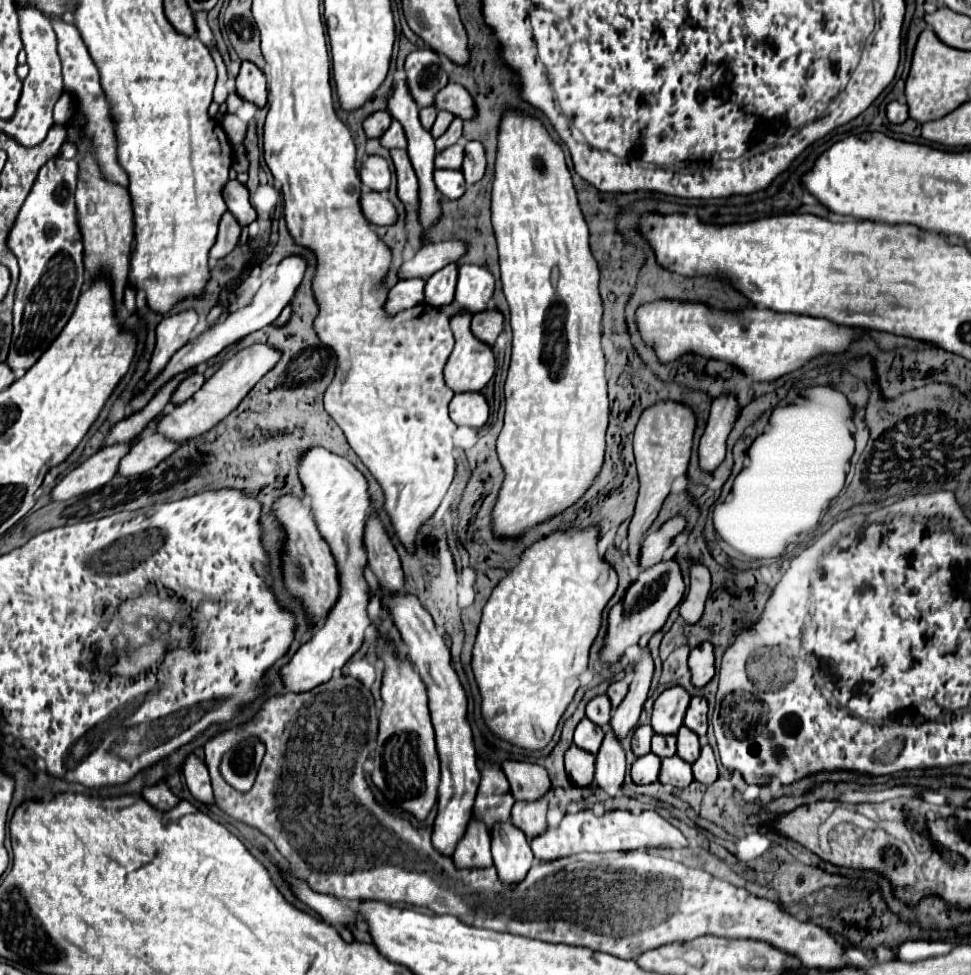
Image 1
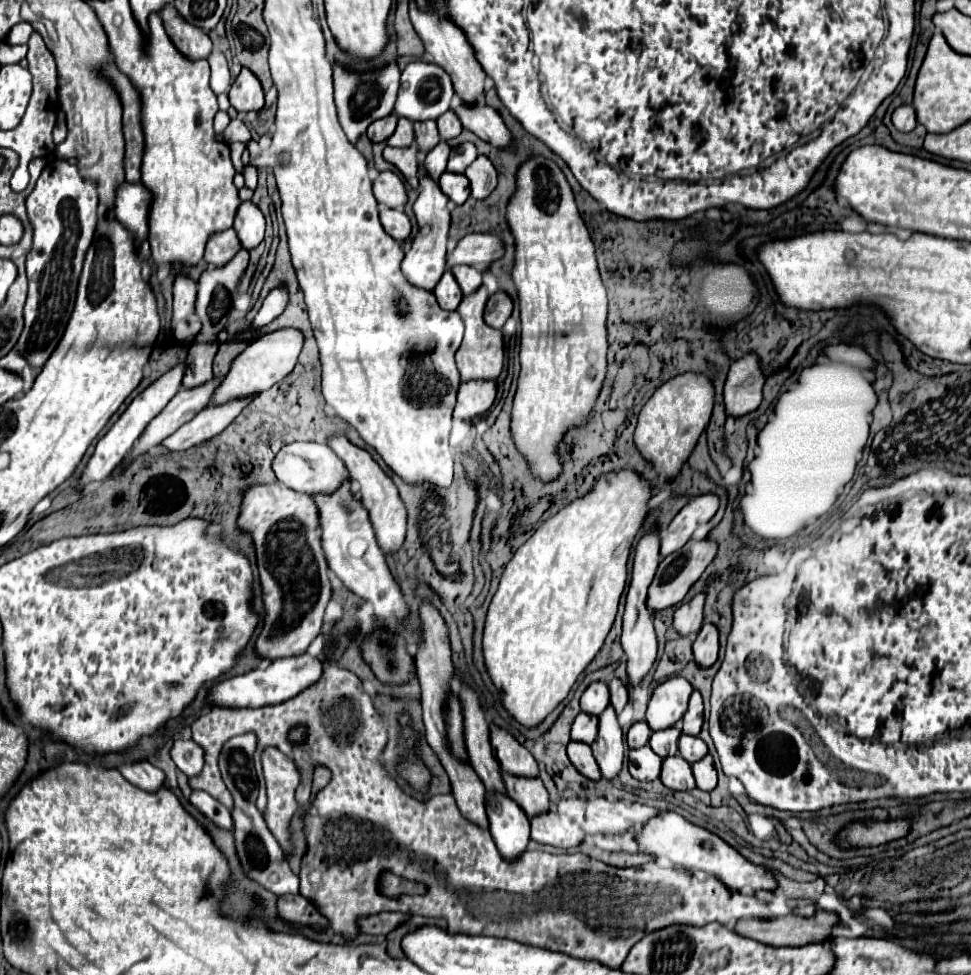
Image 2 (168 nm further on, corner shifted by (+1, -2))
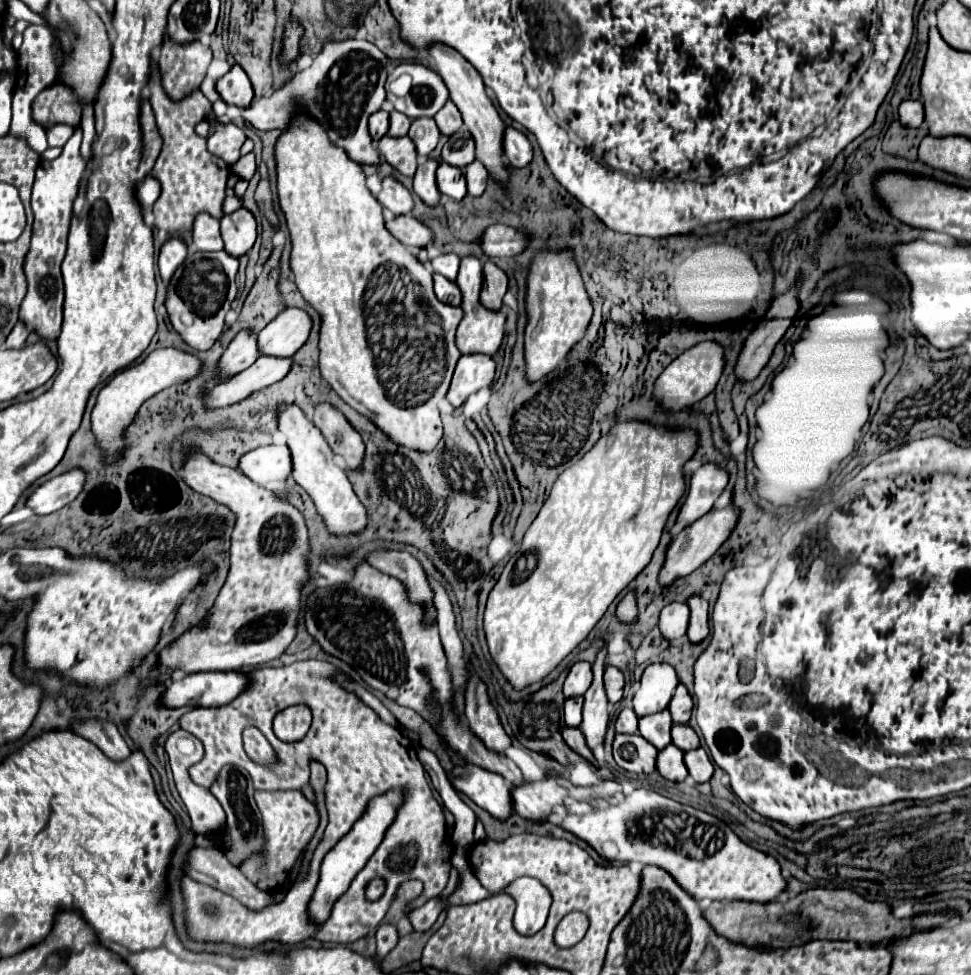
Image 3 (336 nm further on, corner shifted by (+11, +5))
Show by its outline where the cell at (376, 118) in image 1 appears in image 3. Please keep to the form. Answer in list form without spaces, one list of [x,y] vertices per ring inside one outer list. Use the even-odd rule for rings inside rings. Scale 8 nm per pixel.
[[[384,110],[374,112],[368,120],[368,128],[370,128],[372,140],[380,140],[388,132],[388,112],[384,112]]]

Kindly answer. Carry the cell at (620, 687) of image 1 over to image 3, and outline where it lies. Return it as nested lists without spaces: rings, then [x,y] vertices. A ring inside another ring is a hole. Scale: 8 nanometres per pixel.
[[[608,666],[604,672],[604,686],[606,686],[606,696],[608,702],[616,704],[622,700],[622,690],[624,690],[624,676],[618,668]]]

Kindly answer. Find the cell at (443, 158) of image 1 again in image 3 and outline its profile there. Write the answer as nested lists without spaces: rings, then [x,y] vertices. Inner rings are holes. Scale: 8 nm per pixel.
[[[456,132],[442,146],[442,162],[464,168],[474,160],[474,140],[470,132]]]

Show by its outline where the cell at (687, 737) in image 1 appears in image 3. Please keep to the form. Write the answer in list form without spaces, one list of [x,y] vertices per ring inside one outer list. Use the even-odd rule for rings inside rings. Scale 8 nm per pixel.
[[[674,724],[672,726],[672,744],[678,746],[682,752],[694,750],[700,746],[698,734],[688,724]]]

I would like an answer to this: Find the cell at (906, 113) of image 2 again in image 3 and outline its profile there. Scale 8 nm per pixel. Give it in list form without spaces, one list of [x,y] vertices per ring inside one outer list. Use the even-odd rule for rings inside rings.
[[[904,100],[898,108],[898,116],[900,116],[902,126],[918,128],[924,122],[924,112],[922,112],[920,100]]]

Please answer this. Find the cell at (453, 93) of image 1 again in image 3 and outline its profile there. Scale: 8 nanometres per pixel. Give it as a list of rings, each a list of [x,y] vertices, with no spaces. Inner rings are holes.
[[[506,126],[504,130],[502,150],[504,150],[504,162],[510,166],[522,168],[532,160],[532,146],[528,138],[510,126]]]

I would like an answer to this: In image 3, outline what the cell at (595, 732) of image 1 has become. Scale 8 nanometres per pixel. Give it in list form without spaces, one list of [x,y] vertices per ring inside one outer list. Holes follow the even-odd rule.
[[[568,698],[564,704],[564,718],[566,718],[566,726],[570,728],[578,728],[580,720],[582,720],[582,698]]]

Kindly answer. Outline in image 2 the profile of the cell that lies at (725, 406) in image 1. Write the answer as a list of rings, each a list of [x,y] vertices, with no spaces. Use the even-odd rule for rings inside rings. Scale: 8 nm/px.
[[[748,353],[742,359],[734,361],[724,385],[726,413],[732,417],[740,417],[754,411],[762,403],[764,383],[766,383],[766,375],[762,373],[758,353]],[[750,375],[754,381],[752,385],[746,385],[746,379]]]

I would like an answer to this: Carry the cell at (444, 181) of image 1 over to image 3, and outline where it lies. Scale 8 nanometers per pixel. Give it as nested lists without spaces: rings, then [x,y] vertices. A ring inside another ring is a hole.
[[[440,164],[436,170],[436,182],[442,194],[450,196],[452,200],[462,200],[466,196],[466,180],[460,168],[450,164]]]

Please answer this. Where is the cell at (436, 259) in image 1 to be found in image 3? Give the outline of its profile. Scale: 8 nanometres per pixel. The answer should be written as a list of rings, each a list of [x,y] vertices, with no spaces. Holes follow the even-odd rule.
[[[504,224],[488,226],[480,236],[482,252],[488,258],[504,258],[504,256],[516,256],[526,246],[526,236],[520,230],[514,230]]]

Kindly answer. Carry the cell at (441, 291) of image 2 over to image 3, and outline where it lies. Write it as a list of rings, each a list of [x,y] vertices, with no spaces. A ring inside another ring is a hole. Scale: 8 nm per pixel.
[[[434,274],[434,292],[440,302],[450,304],[450,306],[460,306],[460,298],[462,298],[460,288],[440,274]]]

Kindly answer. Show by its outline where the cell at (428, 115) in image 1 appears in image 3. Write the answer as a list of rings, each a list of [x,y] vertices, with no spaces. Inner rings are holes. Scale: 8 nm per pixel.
[[[420,118],[420,120],[412,120],[408,136],[416,144],[416,152],[420,156],[428,156],[436,148],[436,144],[438,144],[440,130],[438,130],[438,126],[436,126],[434,120]]]

